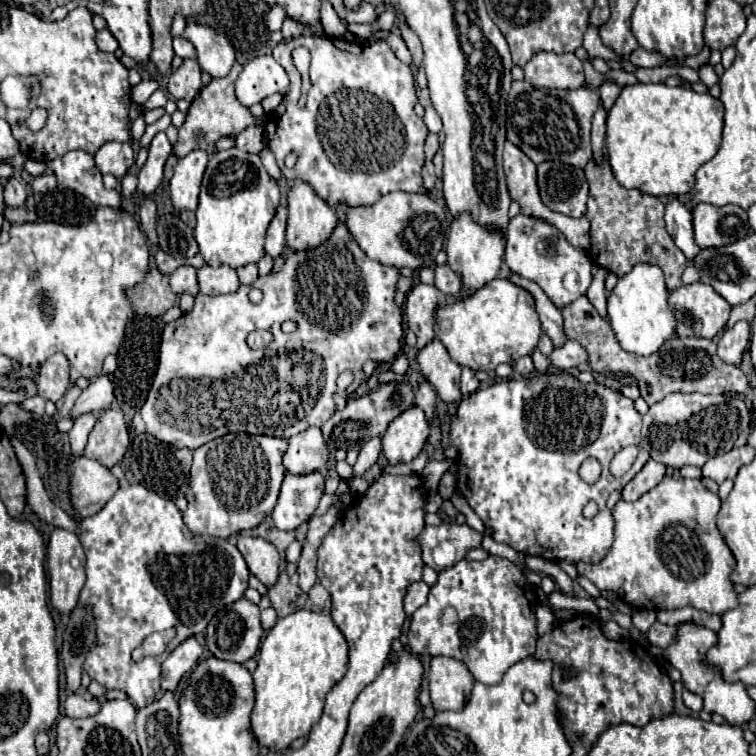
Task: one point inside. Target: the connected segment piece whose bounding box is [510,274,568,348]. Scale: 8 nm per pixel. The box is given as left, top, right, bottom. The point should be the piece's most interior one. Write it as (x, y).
(551, 319)

